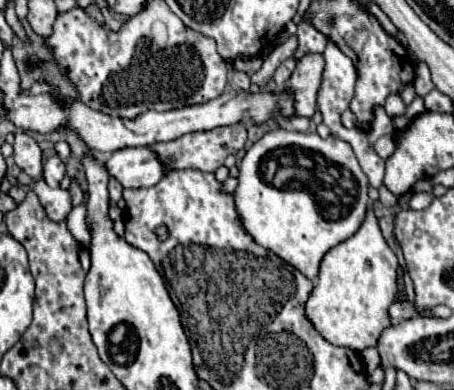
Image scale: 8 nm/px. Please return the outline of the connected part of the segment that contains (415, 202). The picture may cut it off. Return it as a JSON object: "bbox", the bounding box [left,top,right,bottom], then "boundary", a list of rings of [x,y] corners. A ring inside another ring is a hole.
{"bbox":[410,192,434,210],"boundary":[[[416,192],[416,194],[410,198],[410,208],[414,208],[414,210],[422,210],[422,208],[430,206],[432,198],[434,198],[434,196],[432,196],[430,192]]]}

